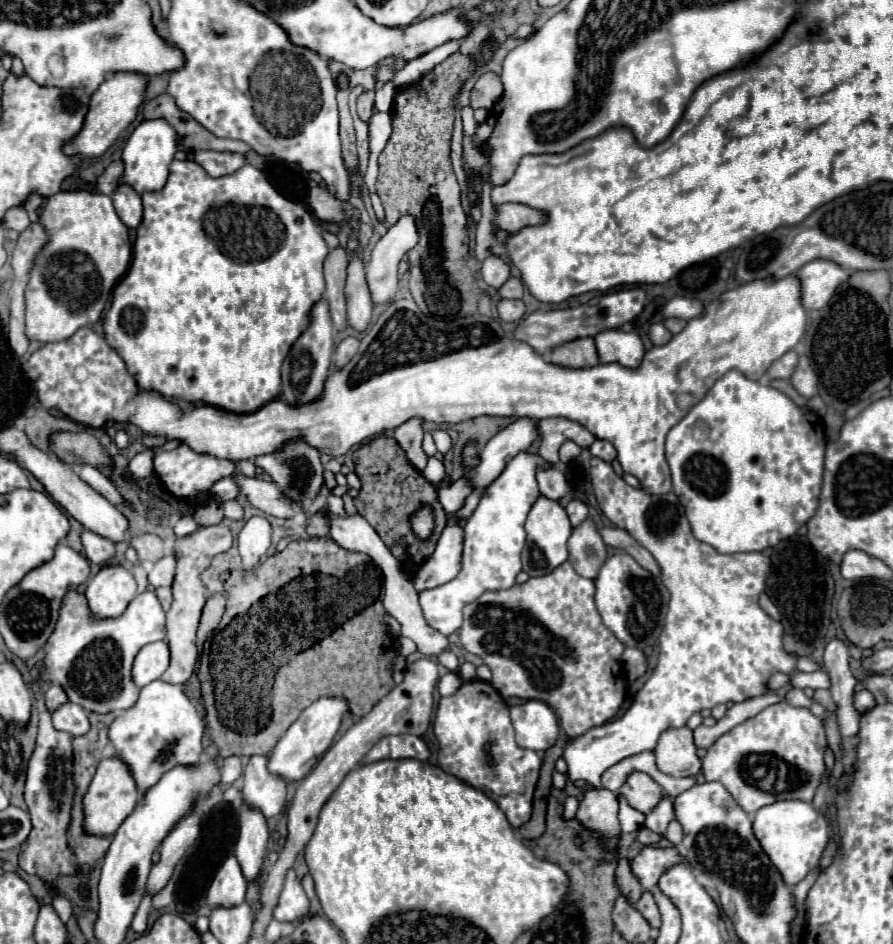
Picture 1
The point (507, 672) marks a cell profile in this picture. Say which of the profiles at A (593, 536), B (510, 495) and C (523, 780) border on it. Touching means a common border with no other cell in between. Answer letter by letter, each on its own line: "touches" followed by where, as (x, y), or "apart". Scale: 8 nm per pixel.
A: touches (577, 572)
B: touches (477, 598)
C: touches (497, 690)

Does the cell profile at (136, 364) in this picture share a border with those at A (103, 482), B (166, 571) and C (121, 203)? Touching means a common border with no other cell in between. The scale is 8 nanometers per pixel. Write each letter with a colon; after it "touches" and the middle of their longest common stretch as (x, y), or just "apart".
A: apart
B: apart
C: touches (142, 210)

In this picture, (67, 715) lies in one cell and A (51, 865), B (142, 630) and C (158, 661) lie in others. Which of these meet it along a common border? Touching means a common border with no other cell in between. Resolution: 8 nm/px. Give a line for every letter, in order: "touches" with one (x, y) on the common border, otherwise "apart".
A: touches (58, 729)
B: touches (80, 706)
C: apart

